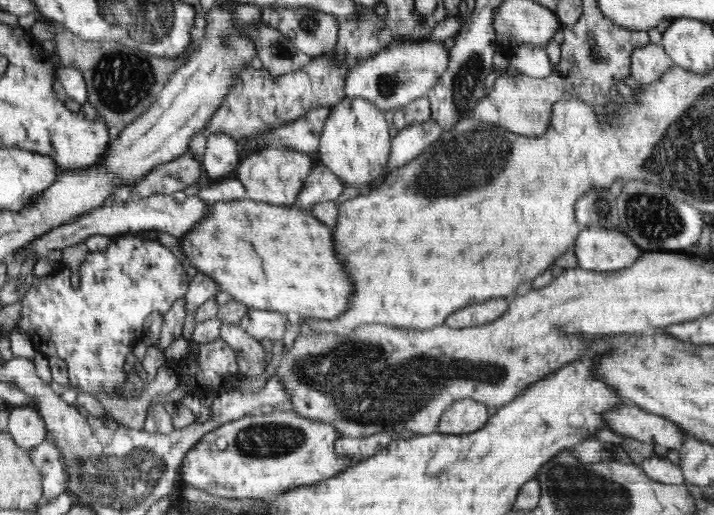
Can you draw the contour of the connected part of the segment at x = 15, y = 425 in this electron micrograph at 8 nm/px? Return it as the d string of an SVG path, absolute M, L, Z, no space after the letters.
M16 407L9 412L8 432L16 445L29 451L47 439L46 423L33 407Z

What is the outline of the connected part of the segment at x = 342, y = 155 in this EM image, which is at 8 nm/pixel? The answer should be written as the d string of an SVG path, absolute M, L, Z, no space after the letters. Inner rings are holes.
M344 96L329 110L317 152L320 162L332 170L336 177L342 179L344 188L365 188L382 175L390 149L390 128L383 111L368 99Z

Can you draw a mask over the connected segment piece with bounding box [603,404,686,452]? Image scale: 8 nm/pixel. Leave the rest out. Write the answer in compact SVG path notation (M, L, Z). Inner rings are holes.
M628 404L607 410L603 416L606 427L612 433L653 445L659 444L668 450L680 452L682 439L686 436L686 433L678 428L678 424L672 424L666 418L660 418L657 414L648 414Z

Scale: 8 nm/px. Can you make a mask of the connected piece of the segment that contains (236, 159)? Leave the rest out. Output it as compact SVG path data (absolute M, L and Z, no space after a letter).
M210 133L202 168L208 173L210 182L226 180L233 177L242 157L236 141L228 133Z

